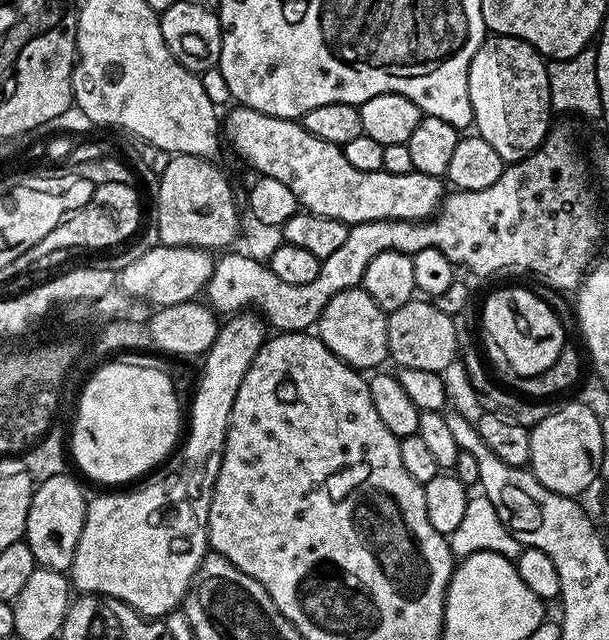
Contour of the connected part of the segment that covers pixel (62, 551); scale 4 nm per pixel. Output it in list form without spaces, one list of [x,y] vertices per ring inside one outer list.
[[[64,473],[41,481],[34,490],[31,509],[27,513],[24,542],[28,543],[37,567],[52,571],[70,570],[80,534],[83,533],[87,494],[75,480],[68,477]]]

